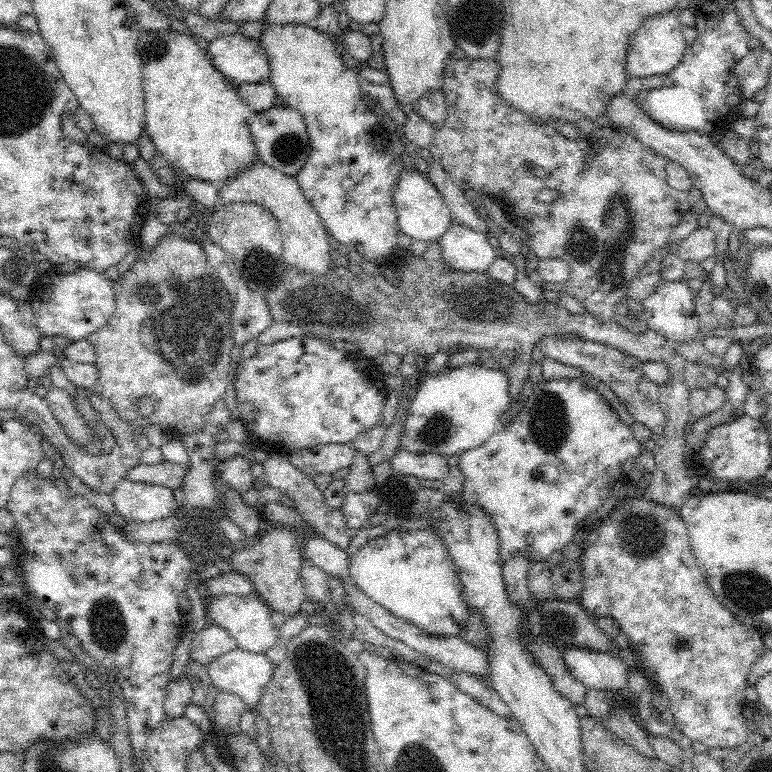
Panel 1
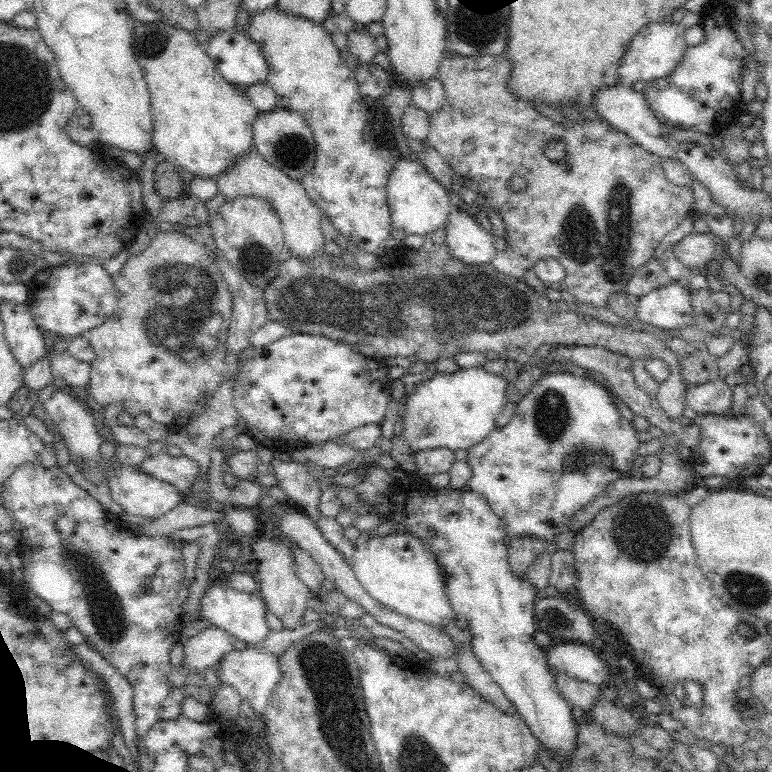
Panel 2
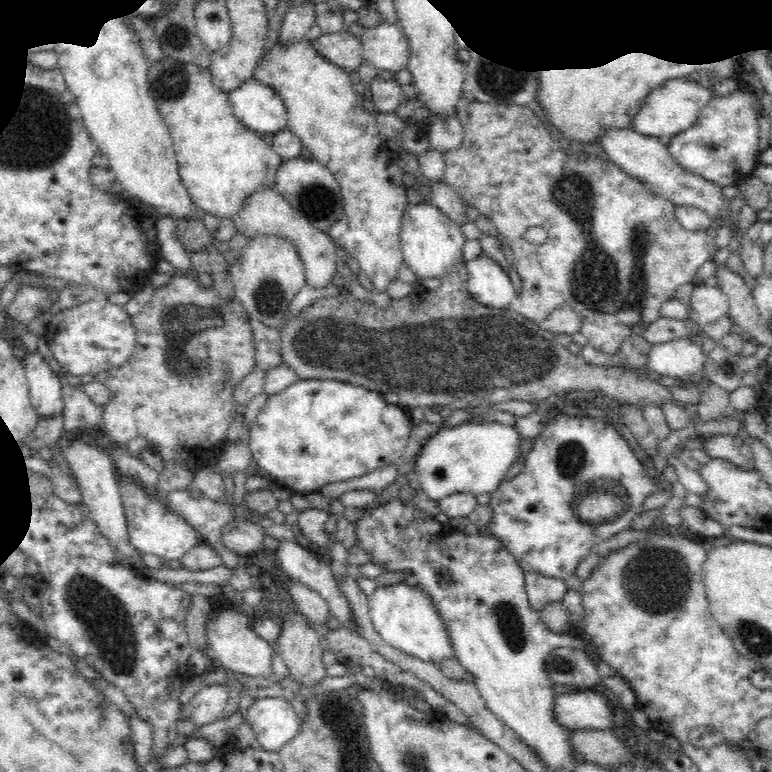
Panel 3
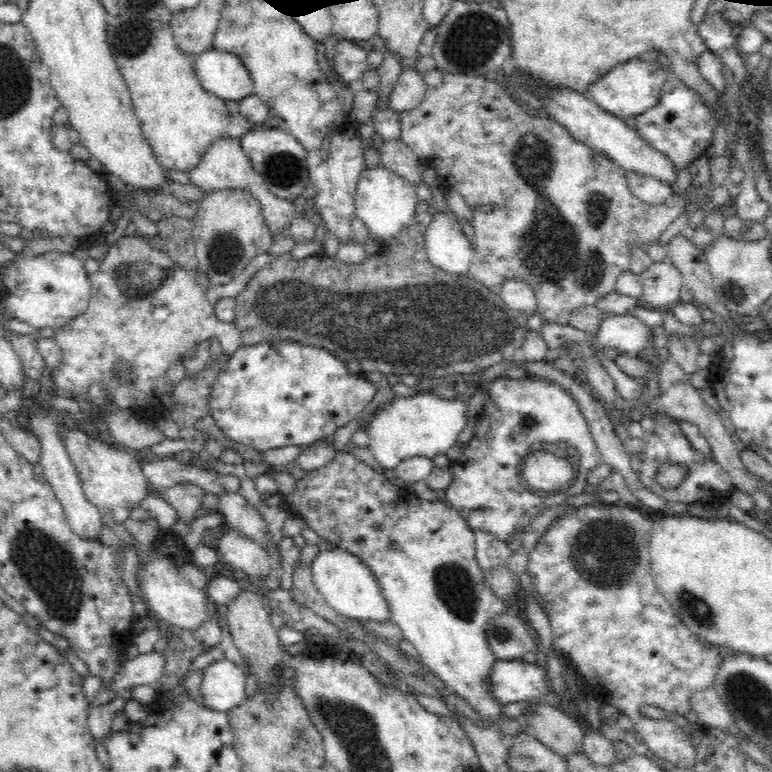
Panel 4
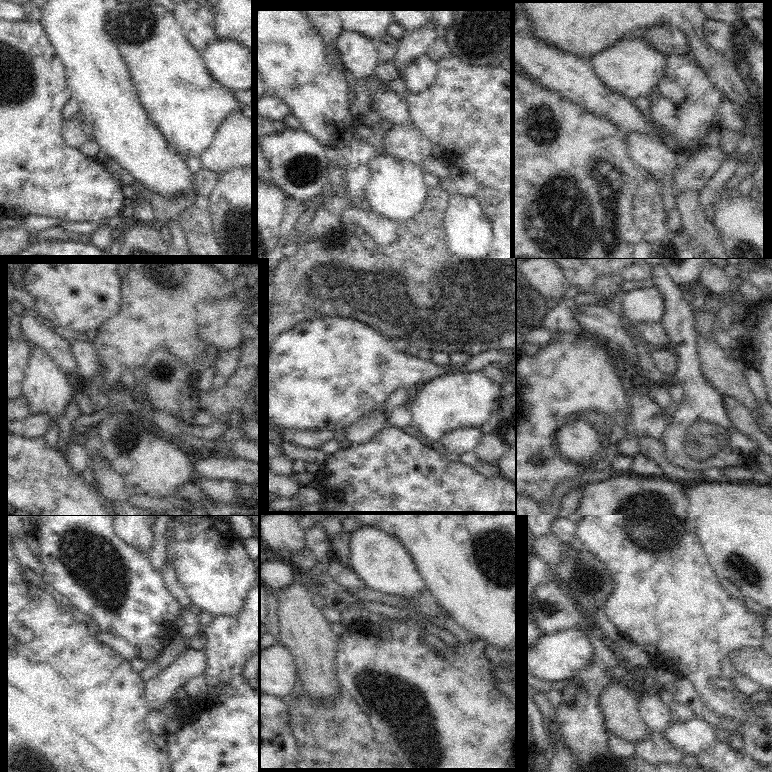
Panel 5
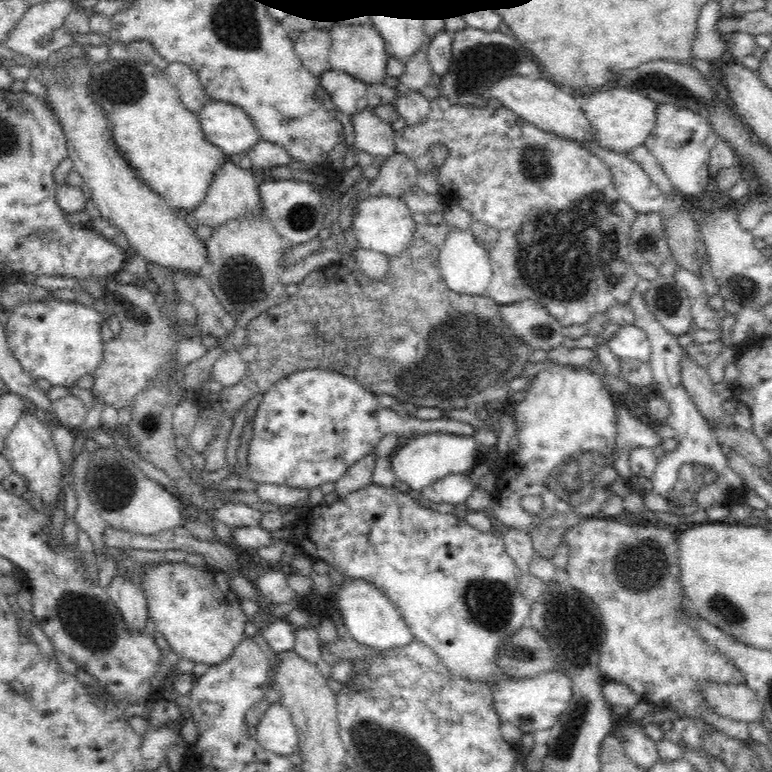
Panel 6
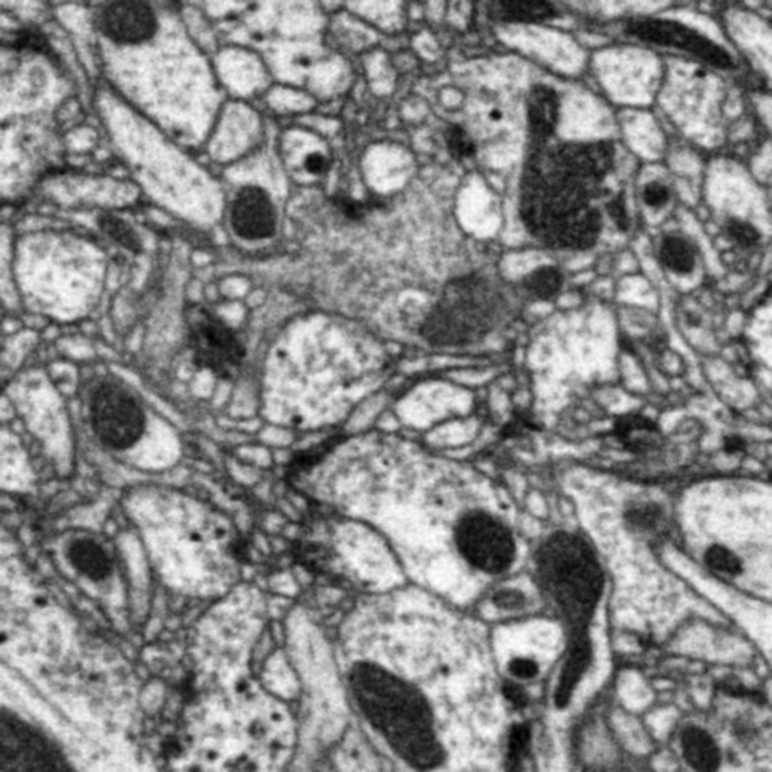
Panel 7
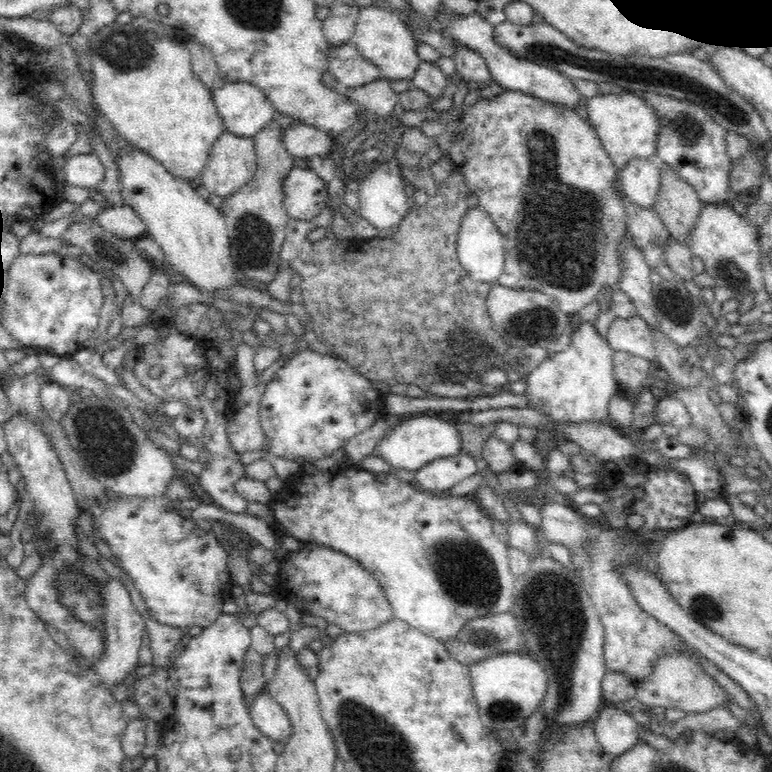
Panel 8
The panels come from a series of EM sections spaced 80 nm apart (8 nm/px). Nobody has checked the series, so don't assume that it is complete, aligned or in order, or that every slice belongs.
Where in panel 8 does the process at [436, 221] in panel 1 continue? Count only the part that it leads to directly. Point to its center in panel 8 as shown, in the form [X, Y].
[381, 195]

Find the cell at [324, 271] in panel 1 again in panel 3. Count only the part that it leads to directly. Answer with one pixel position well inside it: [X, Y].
[265, 213]

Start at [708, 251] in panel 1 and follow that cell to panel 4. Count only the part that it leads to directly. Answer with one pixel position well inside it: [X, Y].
[661, 282]

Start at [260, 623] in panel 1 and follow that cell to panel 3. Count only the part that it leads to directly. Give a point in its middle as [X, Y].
[236, 646]

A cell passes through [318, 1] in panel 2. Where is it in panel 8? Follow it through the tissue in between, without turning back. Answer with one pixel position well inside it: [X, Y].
[340, 25]

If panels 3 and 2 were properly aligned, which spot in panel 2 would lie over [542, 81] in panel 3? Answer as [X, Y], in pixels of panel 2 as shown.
[521, 31]

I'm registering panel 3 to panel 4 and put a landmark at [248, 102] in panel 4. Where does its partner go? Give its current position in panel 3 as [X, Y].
[285, 138]

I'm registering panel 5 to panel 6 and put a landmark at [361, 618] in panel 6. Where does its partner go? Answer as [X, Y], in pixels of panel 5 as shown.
[365, 560]

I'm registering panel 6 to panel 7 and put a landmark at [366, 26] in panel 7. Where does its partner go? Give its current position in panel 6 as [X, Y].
[352, 80]

